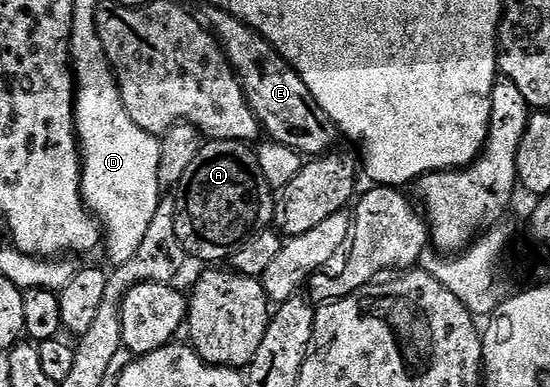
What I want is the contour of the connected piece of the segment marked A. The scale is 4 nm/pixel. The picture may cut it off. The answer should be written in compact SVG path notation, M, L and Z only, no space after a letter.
M204 141L201 152L193 156L193 164L185 168L179 182L175 200L175 223L177 240L181 240L183 251L192 259L200 258L203 264L219 264L230 259L233 252L245 240L268 229L275 220L275 194L273 187L265 180L259 167L256 151L246 142Z

